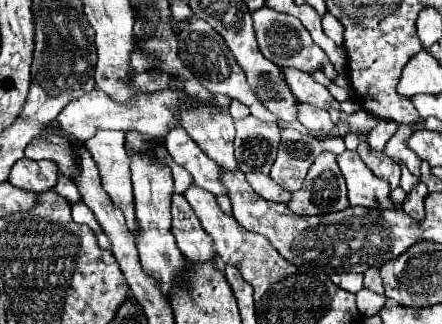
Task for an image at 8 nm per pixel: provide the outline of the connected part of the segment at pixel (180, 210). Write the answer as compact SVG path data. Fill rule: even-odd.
M176 194L172 196L172 234L178 242L178 248L188 262L210 262L216 264L216 250L210 234L204 232L198 216L188 206L186 198Z

